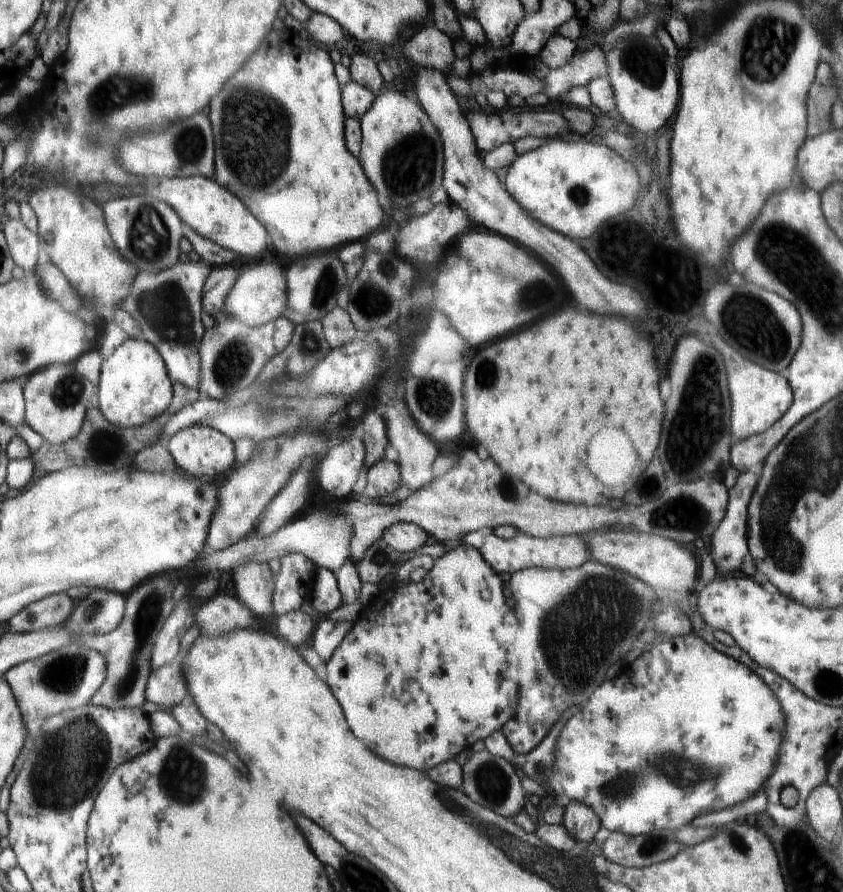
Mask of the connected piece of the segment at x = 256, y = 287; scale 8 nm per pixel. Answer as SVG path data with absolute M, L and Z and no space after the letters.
M256 264L240 271L234 287L228 292L225 309L236 320L249 326L262 326L272 320L285 316L286 308L286 280L282 270L276 264Z

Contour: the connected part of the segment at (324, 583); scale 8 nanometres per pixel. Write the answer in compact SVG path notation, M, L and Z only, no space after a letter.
M317 567L317 584L311 604L320 614L329 614L342 605L336 576L330 570Z

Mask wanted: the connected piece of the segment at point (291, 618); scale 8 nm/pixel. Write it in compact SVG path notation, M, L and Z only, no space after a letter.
M288 612L286 615L276 616L273 622L276 622L274 626L278 630L278 637L292 644L294 648L303 647L313 636L312 617L305 612Z

